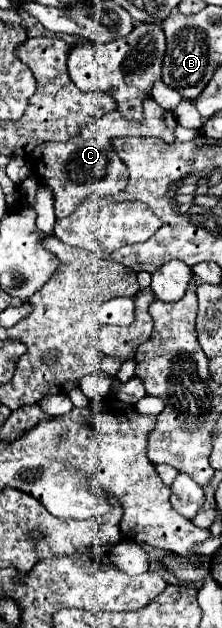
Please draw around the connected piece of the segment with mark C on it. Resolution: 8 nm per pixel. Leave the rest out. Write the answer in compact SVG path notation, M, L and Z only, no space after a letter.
M147 97L143 101L143 113L145 113L143 123L135 125L133 121L127 121L119 111L111 111L111 113L103 115L103 119L93 119L87 127L83 127L83 131L77 137L73 137L65 143L41 143L33 149L33 153L29 157L33 173L53 193L57 219L71 215L79 207L79 203L83 203L91 193L101 193L101 195L109 197L109 195L117 195L125 189L127 169L111 149L113 137L155 135L167 143L175 141L173 129L177 125L177 121L171 113L161 109L151 97Z

